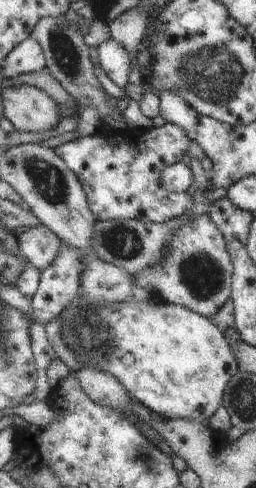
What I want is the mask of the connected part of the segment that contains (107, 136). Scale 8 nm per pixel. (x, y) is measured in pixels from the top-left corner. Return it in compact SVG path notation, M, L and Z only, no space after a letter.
M166 123L162 127L151 129L127 128L108 130L103 127L89 137L83 137L63 143L54 150L75 171L83 183L90 209L97 220L139 219L141 222L163 224L170 220L191 213L196 207L195 196L185 191L174 193L166 189L161 182L161 172L168 166L181 163L183 156L189 152L190 136L175 123Z

